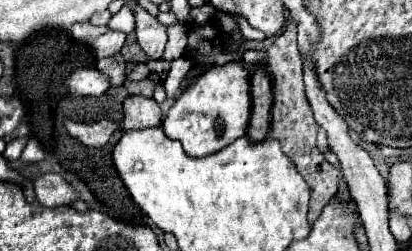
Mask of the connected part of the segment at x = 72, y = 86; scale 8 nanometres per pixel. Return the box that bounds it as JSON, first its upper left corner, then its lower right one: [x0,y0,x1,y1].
[65,67,109,95]

